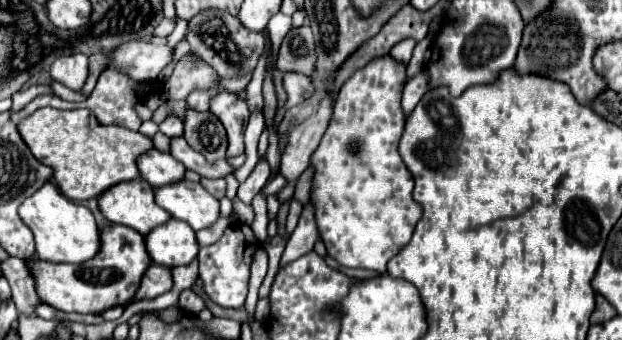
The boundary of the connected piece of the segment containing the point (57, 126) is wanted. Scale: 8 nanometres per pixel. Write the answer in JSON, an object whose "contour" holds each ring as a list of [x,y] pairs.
{"contour":[[[38,109],[18,123],[18,133],[28,143],[32,155],[52,167],[54,183],[72,201],[94,199],[120,181],[138,179],[136,157],[154,147],[152,141],[138,131],[118,125],[100,125],[94,113],[86,109]]]}

